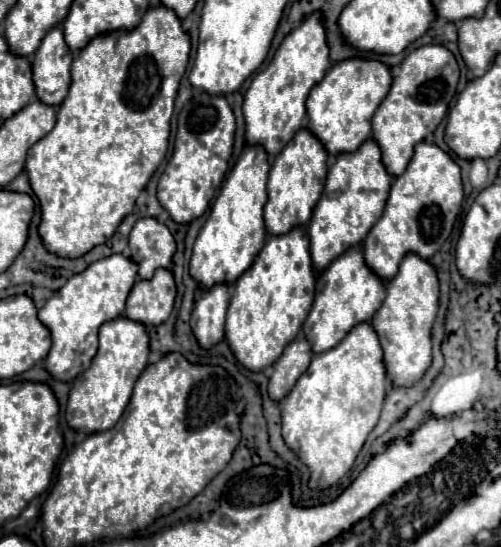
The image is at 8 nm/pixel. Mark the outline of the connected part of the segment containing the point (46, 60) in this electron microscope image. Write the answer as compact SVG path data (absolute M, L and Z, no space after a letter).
M52 28L32 60L32 80L40 102L52 108L60 106L70 86L70 64L72 52L64 42L62 30Z

